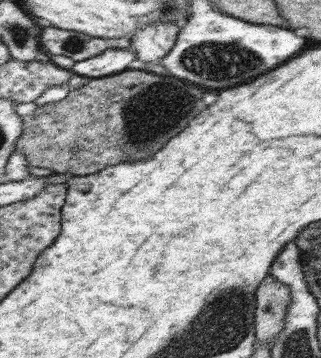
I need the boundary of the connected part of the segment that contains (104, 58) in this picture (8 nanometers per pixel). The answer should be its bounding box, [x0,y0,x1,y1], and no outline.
[71,48,136,78]

